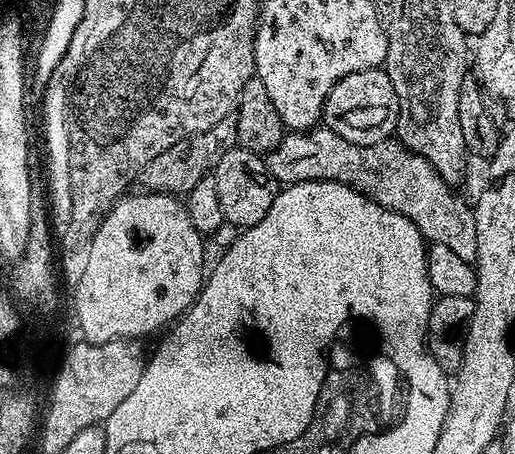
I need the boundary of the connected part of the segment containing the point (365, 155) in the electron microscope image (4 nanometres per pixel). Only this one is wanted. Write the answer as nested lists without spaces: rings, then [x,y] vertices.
[[[317,126],[306,132],[289,131],[279,146],[267,153],[266,159],[270,174],[274,174],[274,178],[281,185],[301,184],[307,180],[333,180],[350,186],[355,192],[361,192],[383,208],[408,216],[410,222],[414,222],[417,230],[424,235],[425,241],[450,246],[450,250],[454,250],[461,258],[466,258],[466,262],[475,265],[476,214],[473,205],[456,196],[457,189],[447,180],[443,180],[438,170],[430,166],[430,162],[426,162],[421,156],[416,156],[405,144],[401,144],[399,139],[389,138],[370,146],[358,146],[346,142],[346,138],[338,138],[334,130]]]

